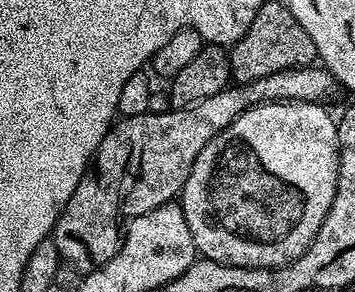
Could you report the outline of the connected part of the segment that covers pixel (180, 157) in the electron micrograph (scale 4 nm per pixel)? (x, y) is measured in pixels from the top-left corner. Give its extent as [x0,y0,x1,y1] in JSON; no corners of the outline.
[52,65,339,273]

